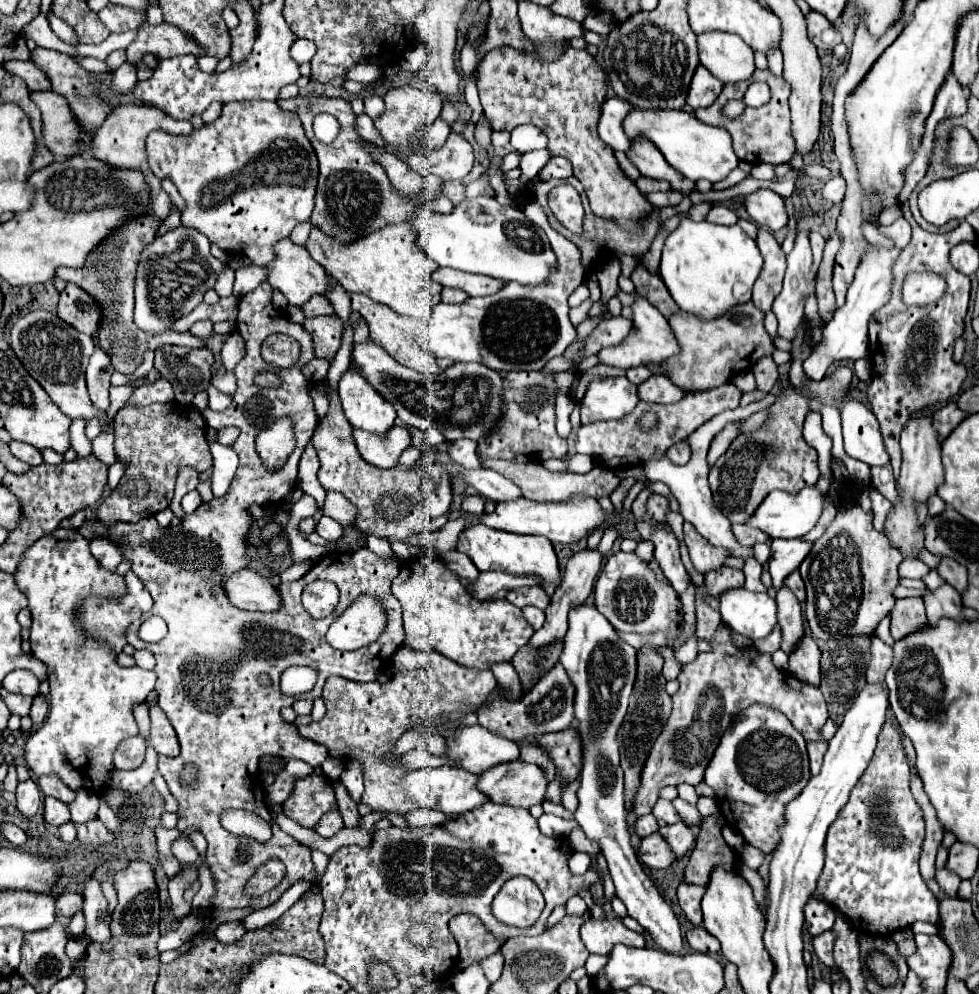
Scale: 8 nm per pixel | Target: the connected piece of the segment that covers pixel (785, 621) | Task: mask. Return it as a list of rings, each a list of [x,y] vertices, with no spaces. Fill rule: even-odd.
[[[781,587],[781,591],[777,591],[777,617],[779,617],[779,627],[783,633],[781,649],[787,655],[791,655],[797,643],[803,639],[805,627],[803,627],[799,601],[787,587]]]

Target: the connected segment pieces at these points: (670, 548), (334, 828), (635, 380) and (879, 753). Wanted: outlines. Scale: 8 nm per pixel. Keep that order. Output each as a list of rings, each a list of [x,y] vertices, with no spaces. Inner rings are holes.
[[[655,529],[651,541],[655,545],[655,559],[659,561],[665,577],[671,581],[677,593],[683,593],[689,587],[689,573],[683,567],[675,535],[665,529]]]
[[[331,811],[327,815],[323,815],[319,819],[319,823],[315,825],[315,831],[321,835],[321,837],[333,837],[337,831],[343,829],[343,819],[341,819],[341,813],[339,811]]]
[[[635,367],[626,371],[626,377],[635,385],[639,385],[652,375],[646,367]]]
[[[887,721],[879,735],[875,755],[869,761],[869,767],[853,787],[849,801],[845,803],[845,807],[841,809],[841,813],[827,831],[825,867],[813,893],[815,899],[835,905],[859,935],[889,937],[891,933],[905,929],[915,921],[937,923],[939,919],[939,907],[935,905],[935,897],[919,875],[919,855],[925,837],[925,823],[923,823],[923,811],[919,809],[919,805],[911,795],[909,781],[911,781],[911,767],[901,741],[899,723]]]

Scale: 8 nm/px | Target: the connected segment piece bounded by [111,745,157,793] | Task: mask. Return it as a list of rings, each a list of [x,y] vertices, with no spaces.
[[[147,745],[145,763],[139,769],[123,773],[123,775],[111,773],[111,777],[113,777],[113,785],[117,785],[119,789],[125,789],[131,793],[141,793],[153,781],[155,771],[157,771],[157,751],[151,745]]]

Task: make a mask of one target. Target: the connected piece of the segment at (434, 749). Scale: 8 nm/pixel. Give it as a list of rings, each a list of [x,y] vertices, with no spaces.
[[[431,735],[428,738],[428,751],[434,756],[443,756],[446,752],[445,739],[439,735]]]

